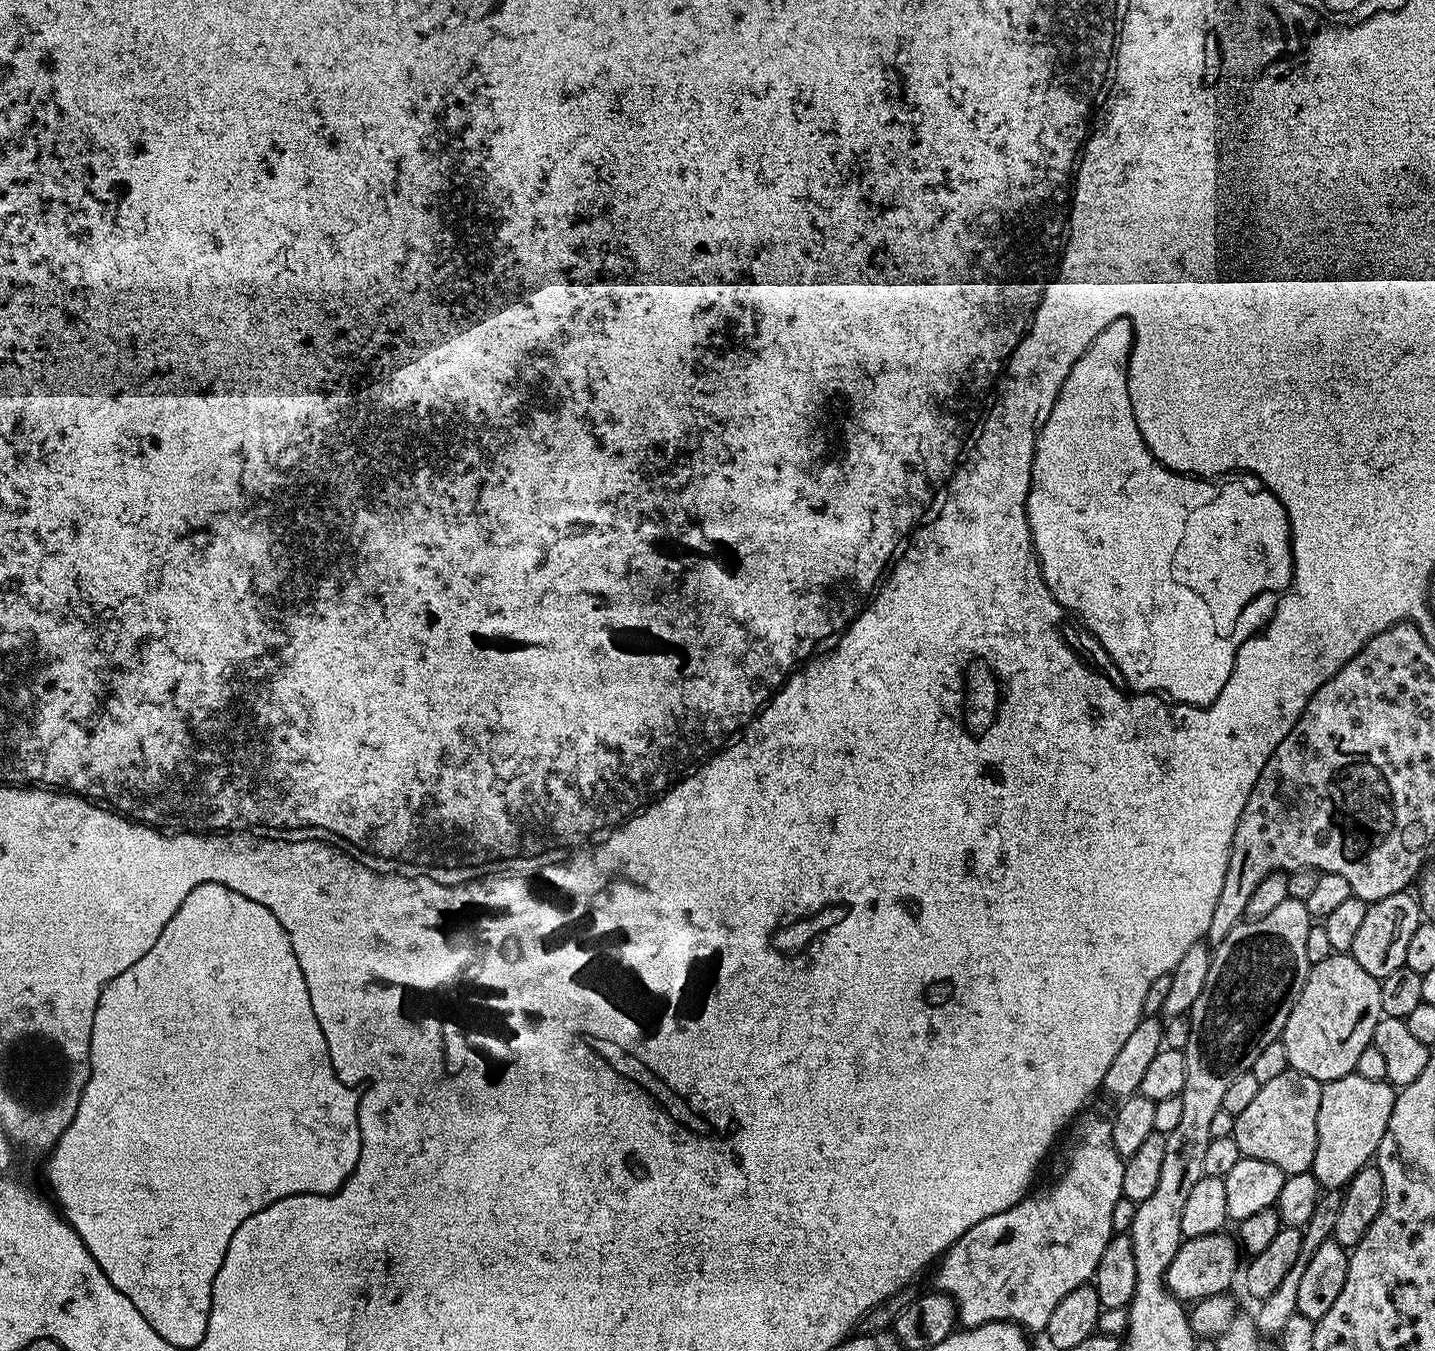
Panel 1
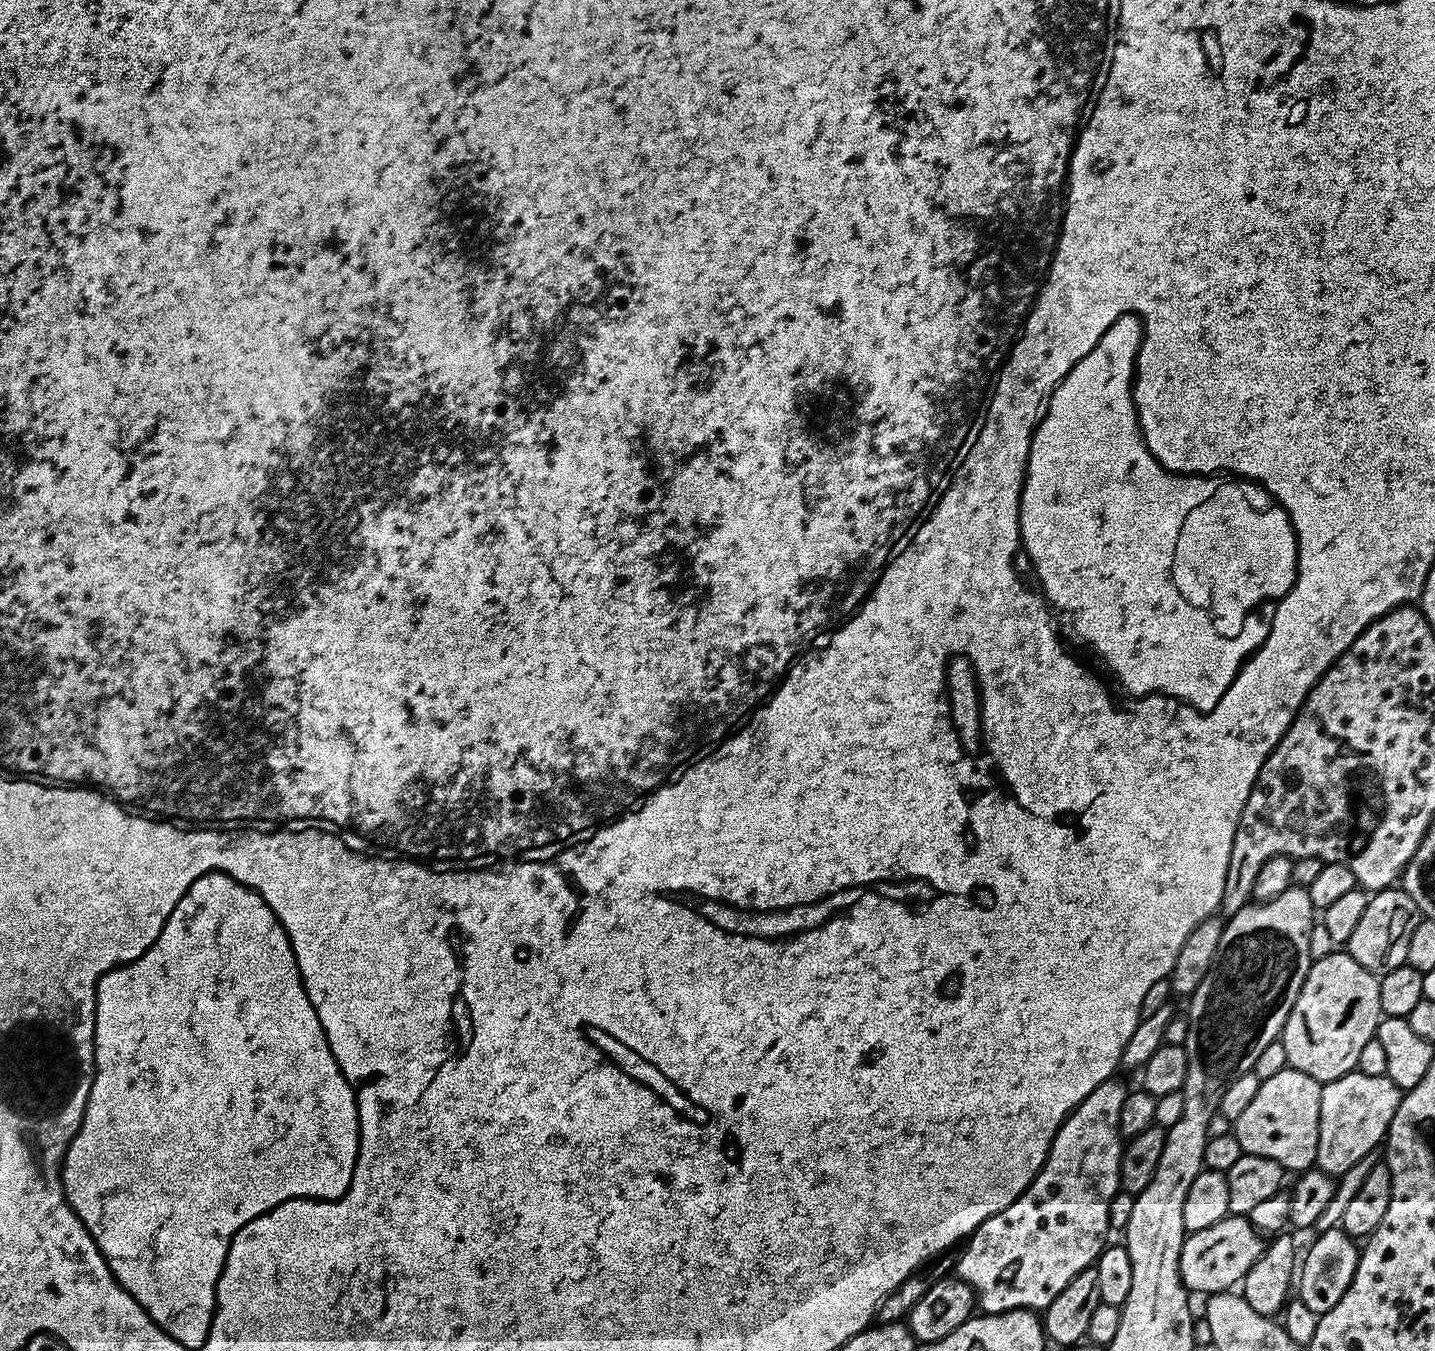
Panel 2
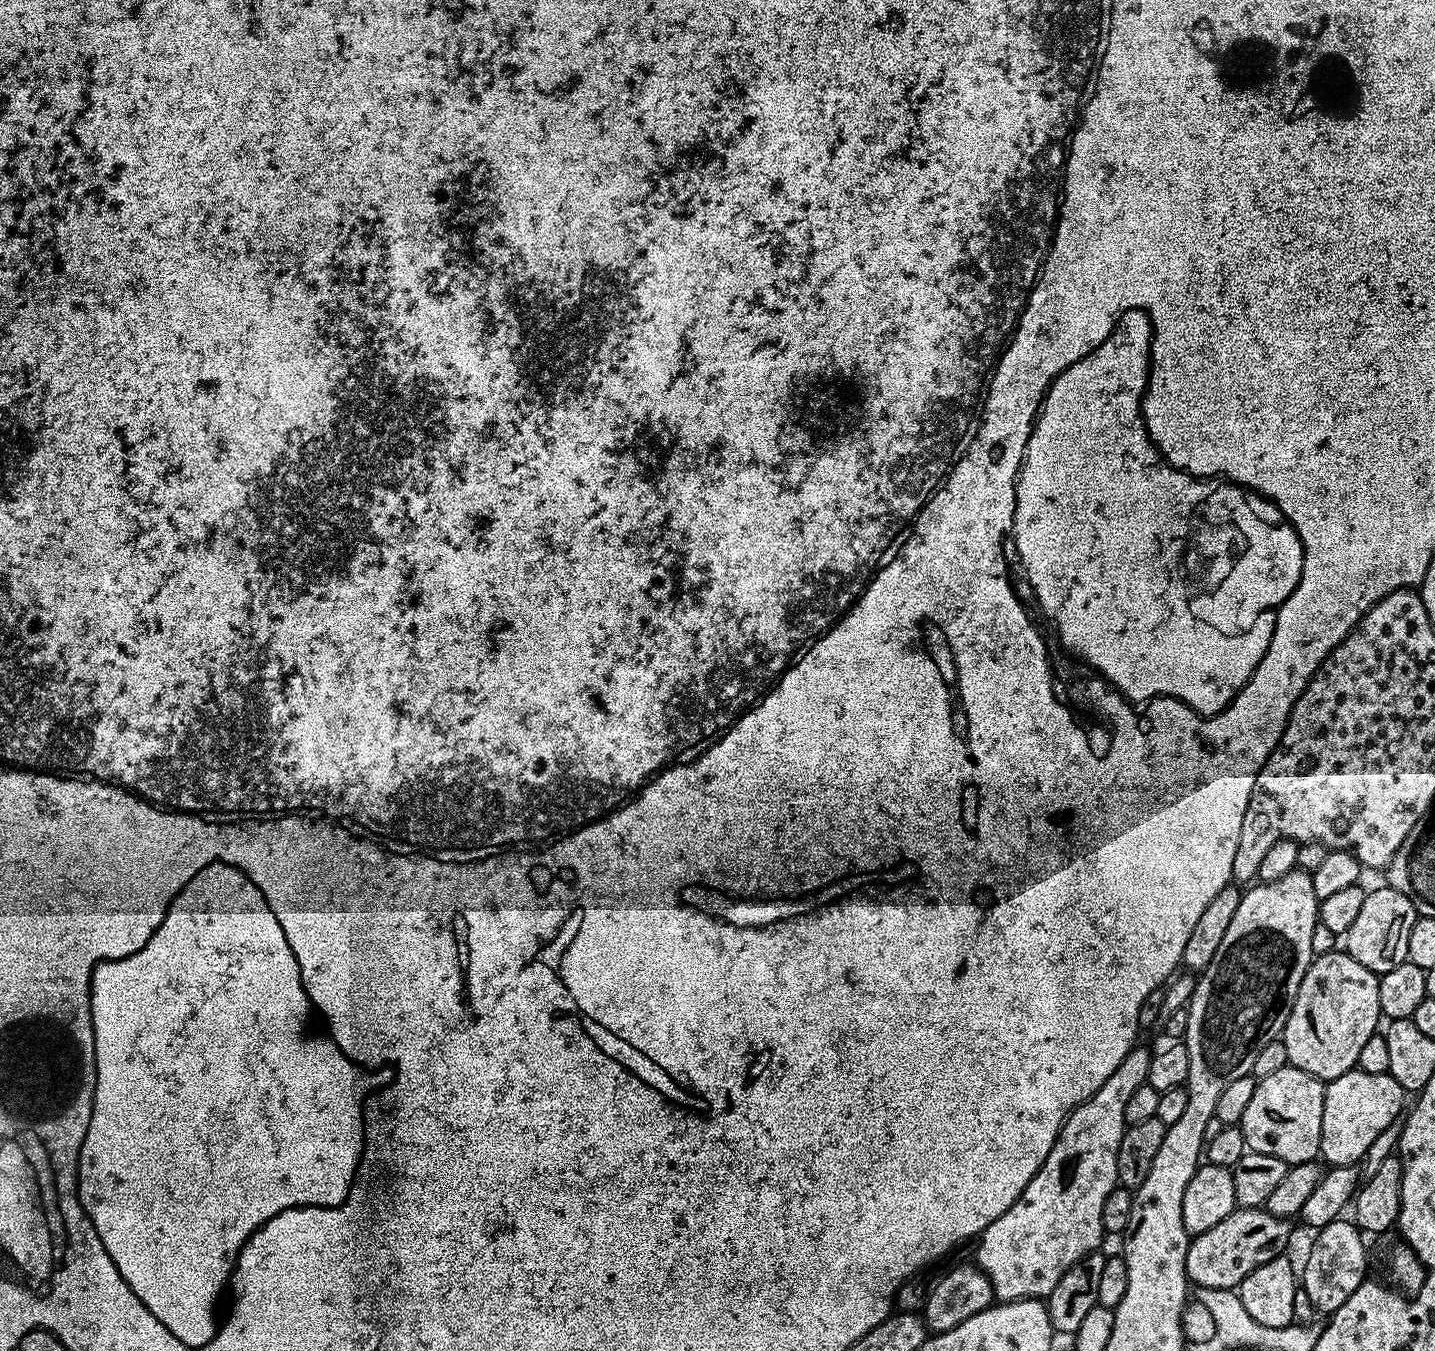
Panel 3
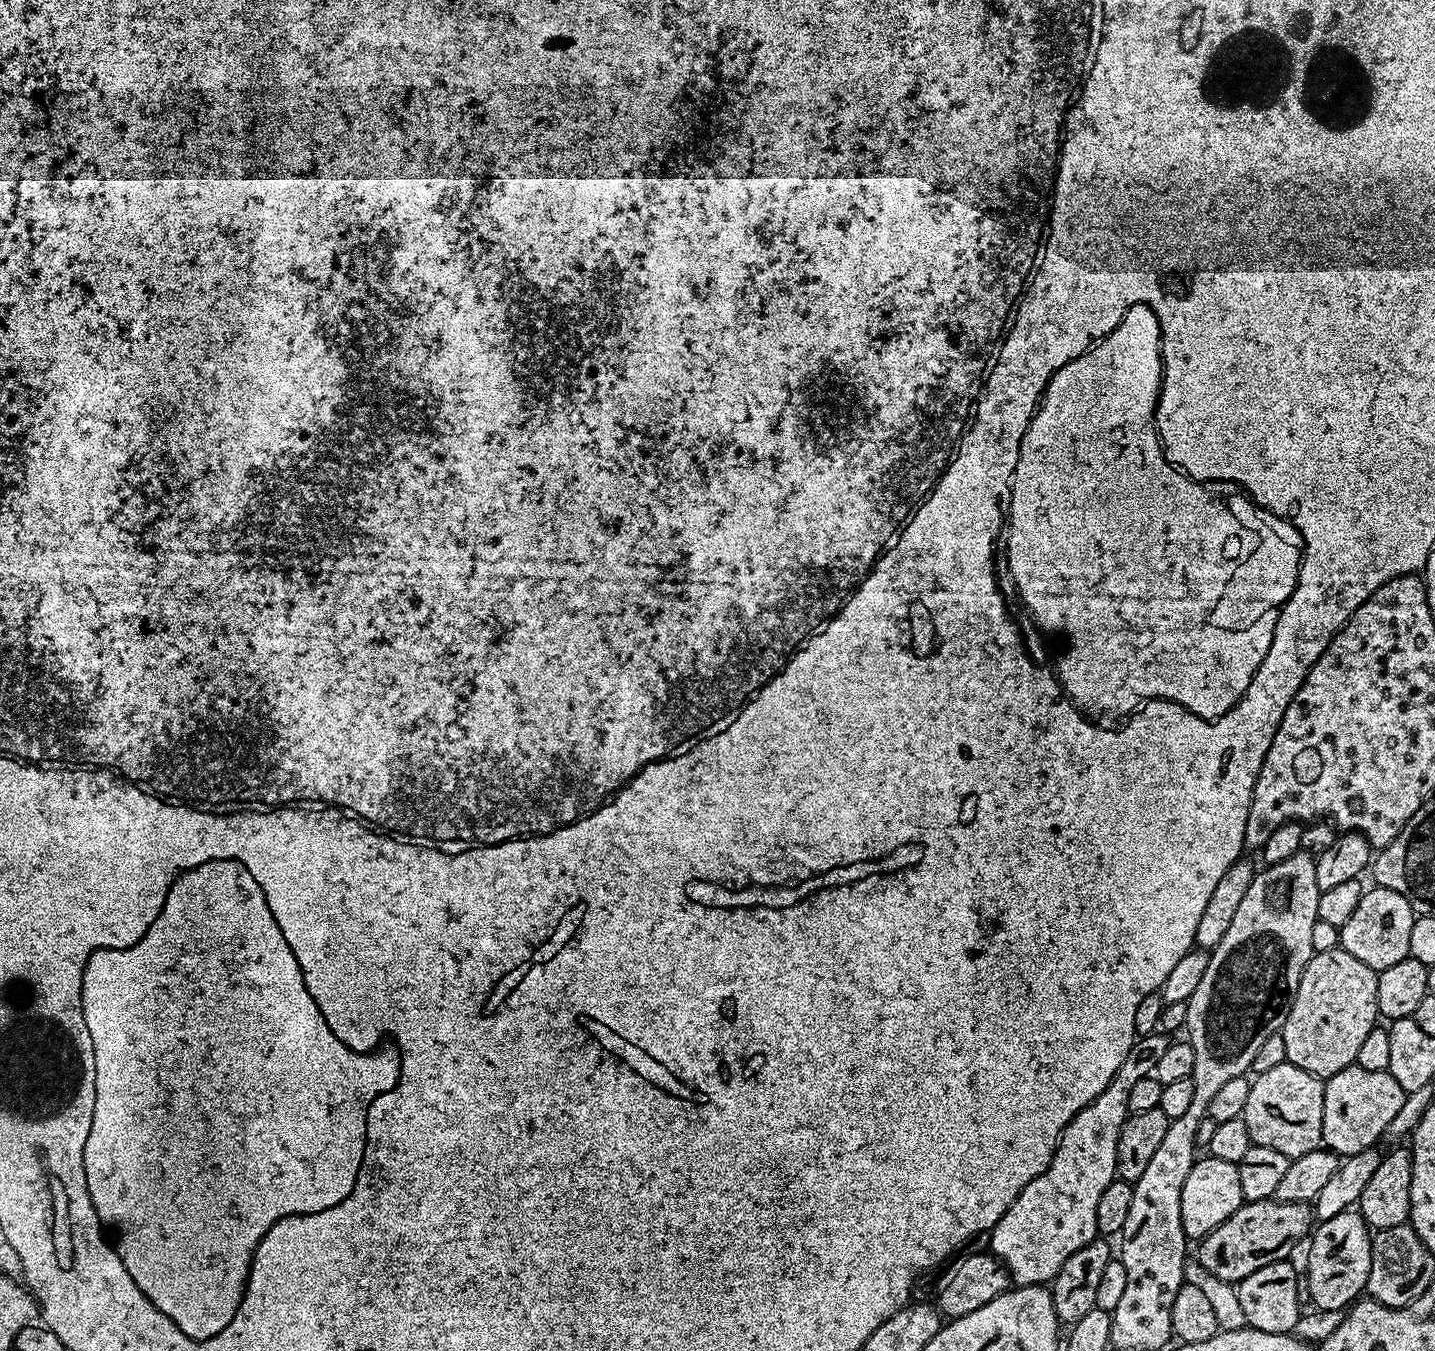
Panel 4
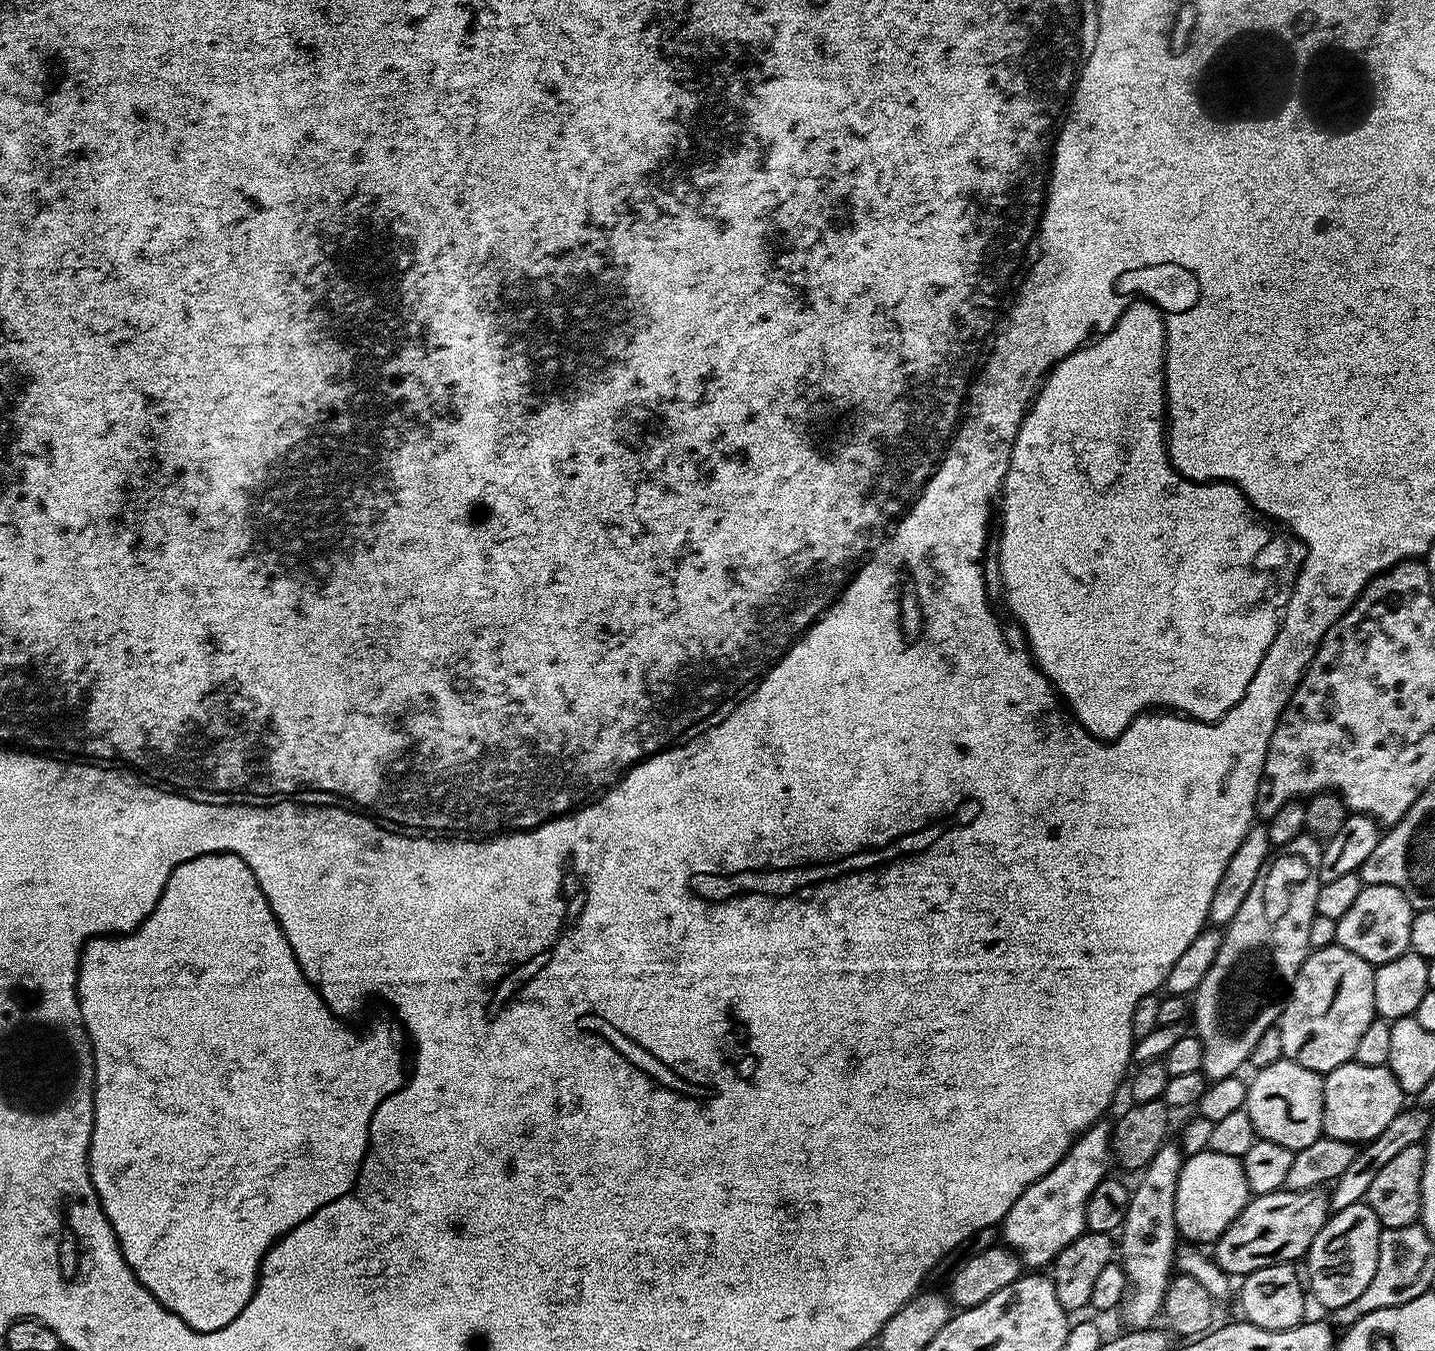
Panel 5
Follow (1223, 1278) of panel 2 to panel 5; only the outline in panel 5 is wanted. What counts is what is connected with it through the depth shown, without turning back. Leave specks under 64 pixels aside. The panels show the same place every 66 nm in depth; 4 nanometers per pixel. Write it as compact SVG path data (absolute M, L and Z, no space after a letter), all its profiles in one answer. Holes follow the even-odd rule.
M1323 1187L1252 1196L1238 1218L1214 1241L1216 1264L1232 1278L1243 1278L1266 1266L1292 1264L1307 1257L1308 1248L1318 1238L1329 1215L1330 1196Z

